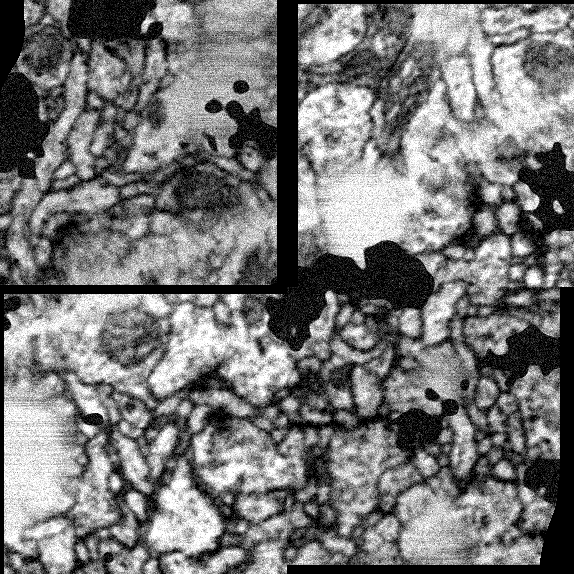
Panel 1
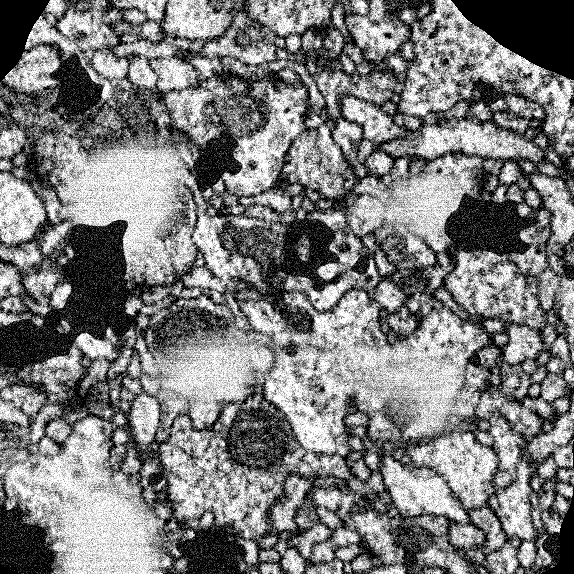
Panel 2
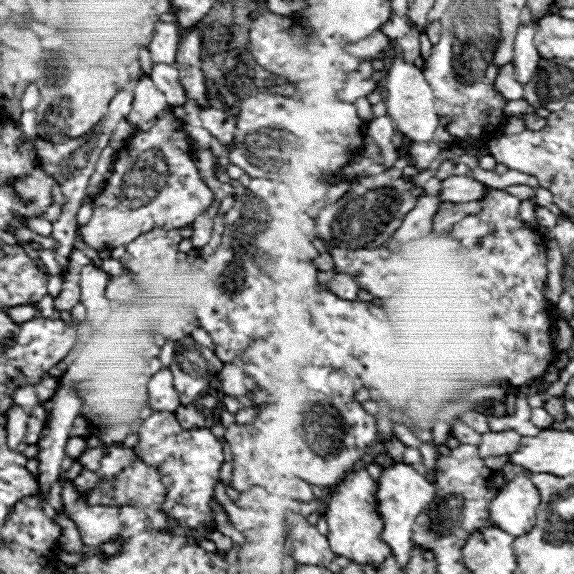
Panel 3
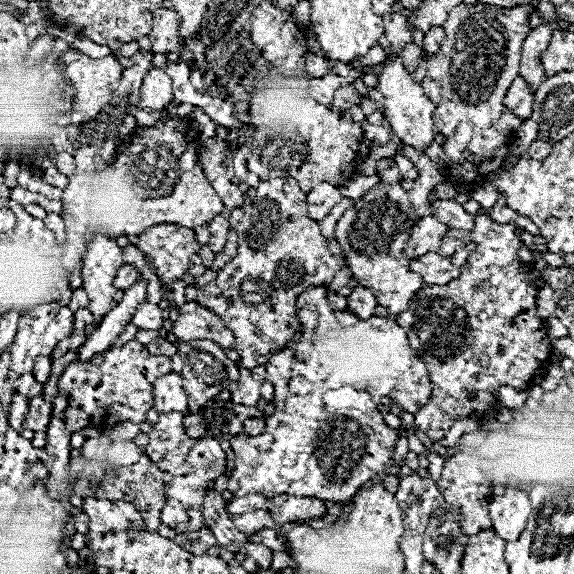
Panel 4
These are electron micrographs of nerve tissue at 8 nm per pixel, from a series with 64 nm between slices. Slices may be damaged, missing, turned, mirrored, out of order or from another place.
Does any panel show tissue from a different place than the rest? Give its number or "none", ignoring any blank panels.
none

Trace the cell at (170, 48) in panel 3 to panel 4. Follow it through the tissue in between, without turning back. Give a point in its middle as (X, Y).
(165, 37)

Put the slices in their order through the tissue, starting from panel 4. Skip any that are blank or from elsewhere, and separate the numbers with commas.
4, 3, 2, 1

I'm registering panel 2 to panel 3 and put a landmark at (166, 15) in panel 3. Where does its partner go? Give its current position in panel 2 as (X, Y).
(85, 51)

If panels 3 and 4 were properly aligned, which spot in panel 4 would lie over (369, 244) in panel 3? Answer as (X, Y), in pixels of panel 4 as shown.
(382, 251)

